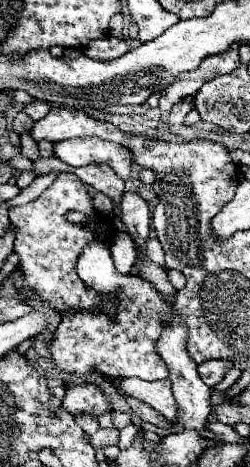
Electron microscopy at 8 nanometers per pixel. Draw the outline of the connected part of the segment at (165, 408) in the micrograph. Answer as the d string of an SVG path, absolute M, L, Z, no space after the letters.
M123 378L121 382L113 382L117 392L133 396L137 400L145 400L151 408L155 408L165 420L171 424L177 424L177 402L173 400L171 384L167 380L157 380L157 382L145 382L137 378Z

